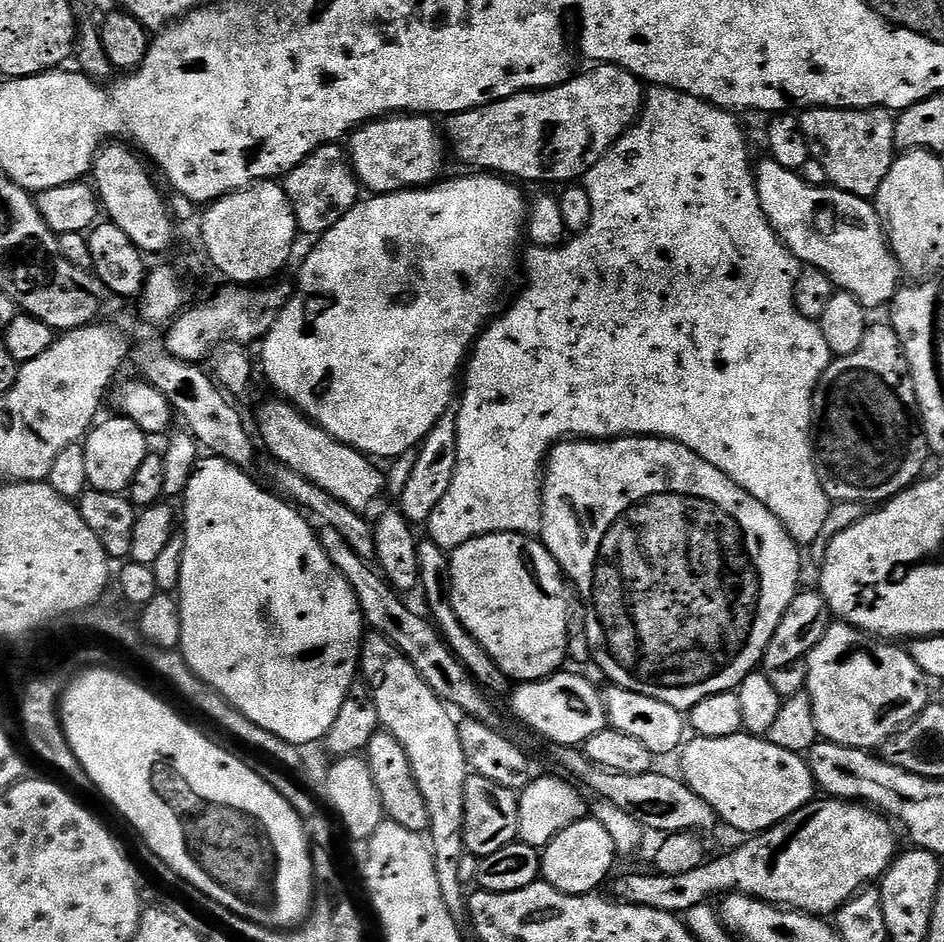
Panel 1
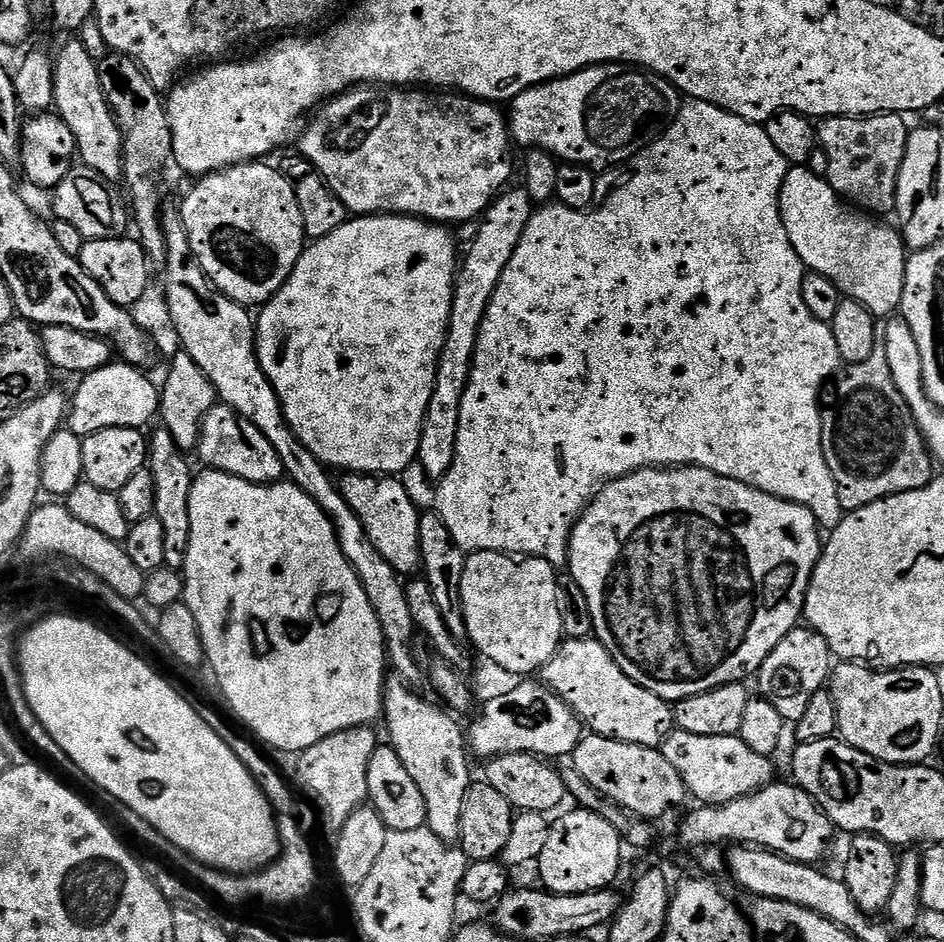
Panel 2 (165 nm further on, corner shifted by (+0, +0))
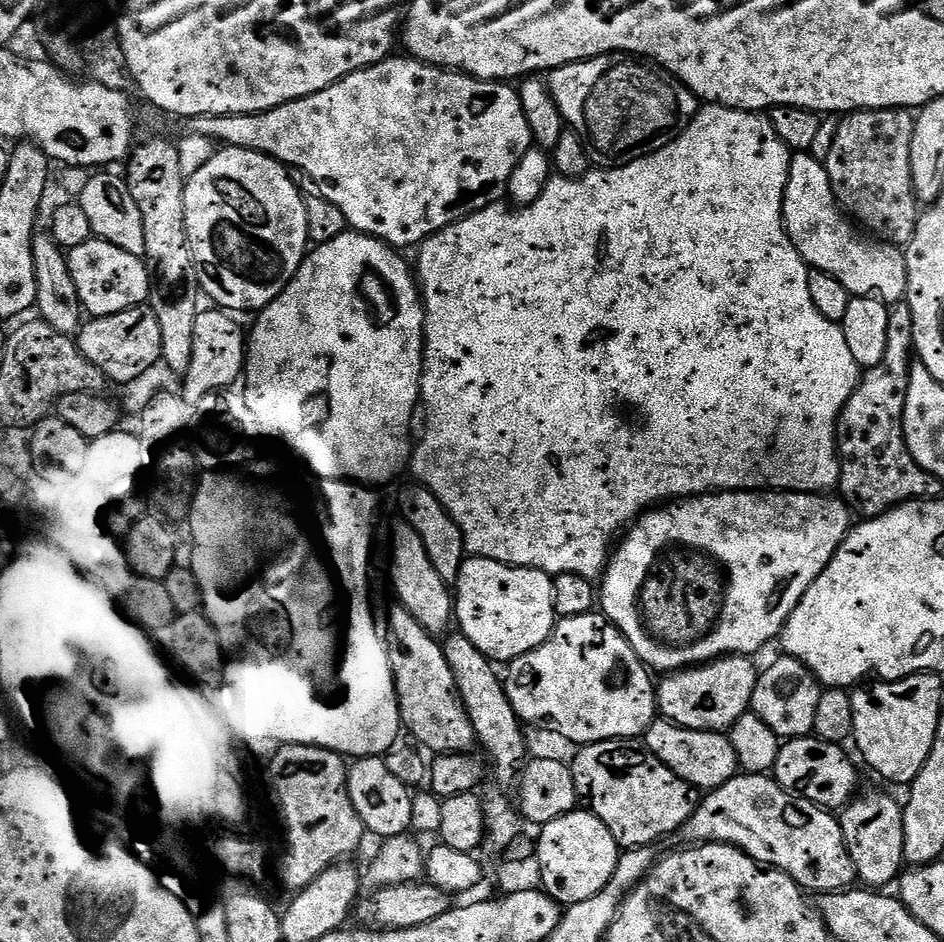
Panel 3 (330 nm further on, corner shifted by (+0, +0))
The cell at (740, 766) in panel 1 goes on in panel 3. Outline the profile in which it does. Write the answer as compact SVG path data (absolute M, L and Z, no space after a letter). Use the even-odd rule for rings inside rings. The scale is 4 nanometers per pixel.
M657 718L644 733L642 742L666 767L674 770L678 778L682 778L696 790L720 788L738 772L734 746L722 732L690 730L673 724L670 720Z

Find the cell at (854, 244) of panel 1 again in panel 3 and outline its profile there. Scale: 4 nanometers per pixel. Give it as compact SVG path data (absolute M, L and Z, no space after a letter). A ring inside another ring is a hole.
M797 152L790 162L788 181L784 191L784 229L787 230L798 254L804 259L809 269L817 268L826 274L834 274L834 278L838 278L838 282L842 282L842 286L846 286L846 290L853 296L878 294L879 299L889 306L899 305L907 297L908 267L904 257L905 249L865 234L845 215L840 205L836 203L836 195L832 189L826 164L816 161L810 152Z

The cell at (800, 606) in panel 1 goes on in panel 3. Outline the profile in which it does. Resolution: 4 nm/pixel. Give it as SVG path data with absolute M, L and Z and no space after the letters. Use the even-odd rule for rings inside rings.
M787 654L781 655L781 660L776 660L768 669L761 671L756 677L756 689L752 695L752 702L750 705L751 711L760 716L764 722L772 730L774 734L781 738L795 738L798 736L813 735L812 727L814 726L814 714L818 711L818 698L822 691L822 685L816 679L806 665L798 658L789 656Z

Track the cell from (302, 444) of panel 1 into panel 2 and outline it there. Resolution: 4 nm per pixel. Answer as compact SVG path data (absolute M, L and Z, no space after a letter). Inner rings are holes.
M348 474L343 477L344 481L339 481L340 493L346 498L350 510L362 518L362 526L366 526L366 534L370 534L370 542L374 542L374 547L394 570L401 574L407 574L421 567L420 563L420 517L421 509L416 509L416 504L412 501L412 496L408 493L408 488L403 484L403 479L392 474Z

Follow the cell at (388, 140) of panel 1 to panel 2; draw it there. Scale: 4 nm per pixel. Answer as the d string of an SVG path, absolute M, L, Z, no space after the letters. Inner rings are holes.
M353 86L327 101L307 121L298 137L298 145L312 163L311 167L323 176L349 213L356 216L418 216L421 220L453 226L483 216L512 176L514 144L505 113L503 116L496 108L499 107L495 103L474 100L452 90Z

